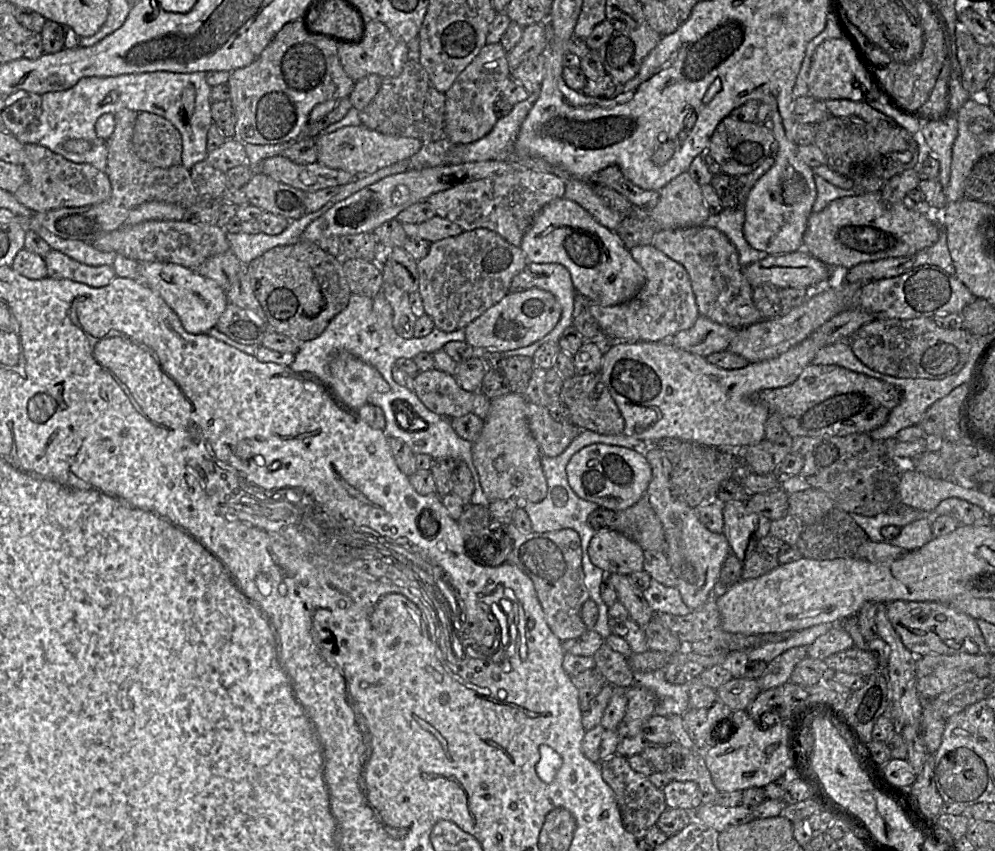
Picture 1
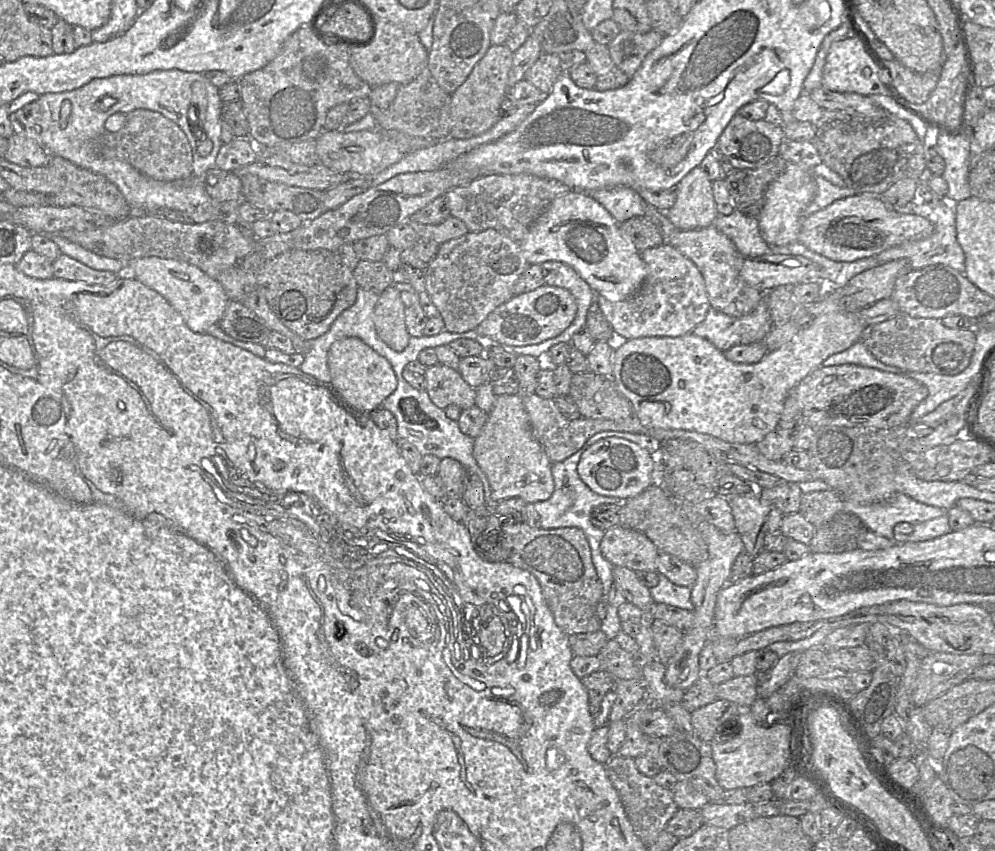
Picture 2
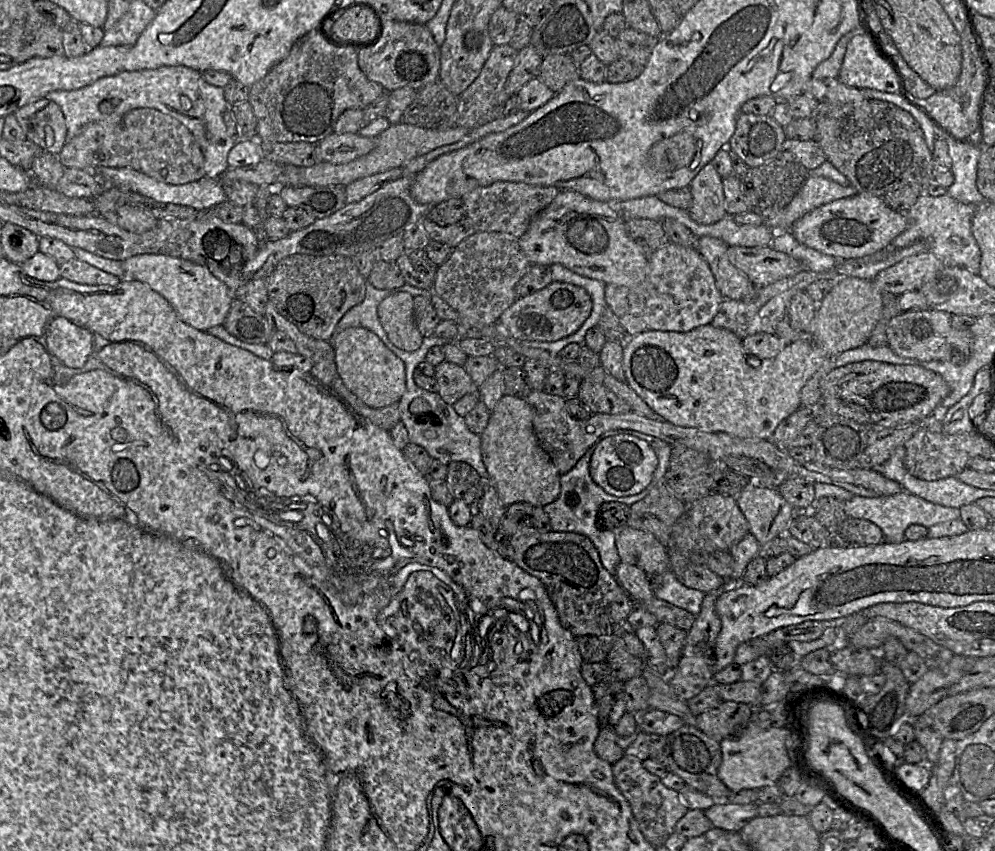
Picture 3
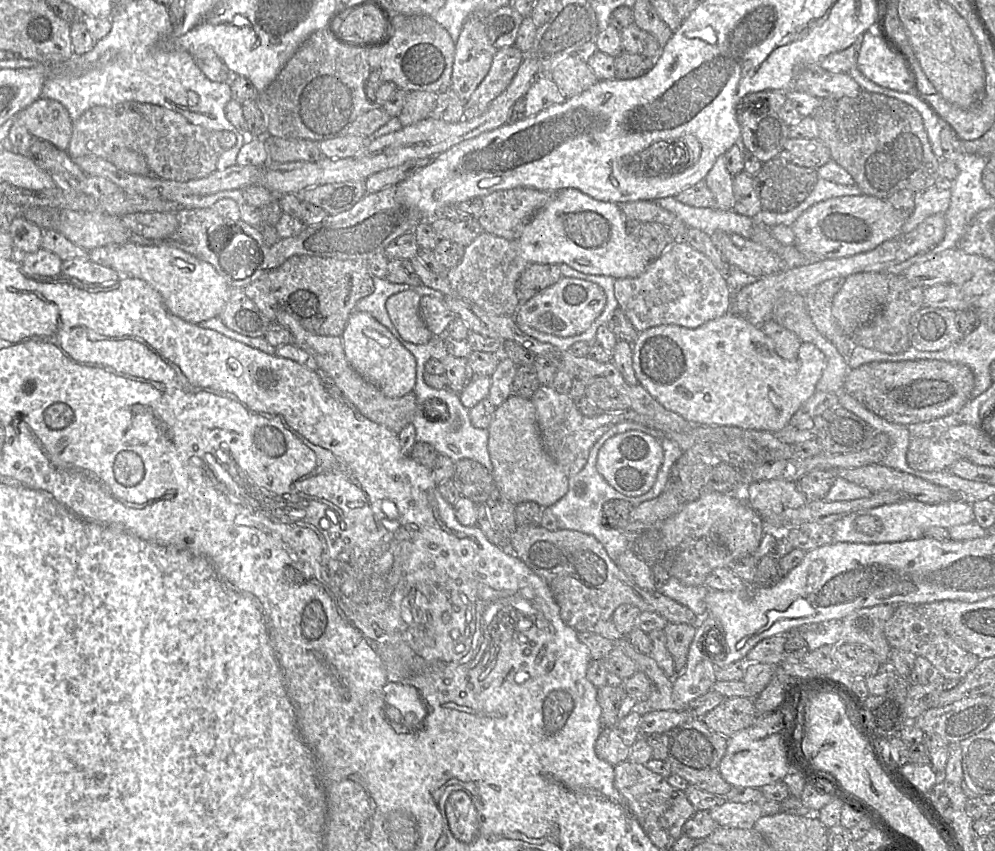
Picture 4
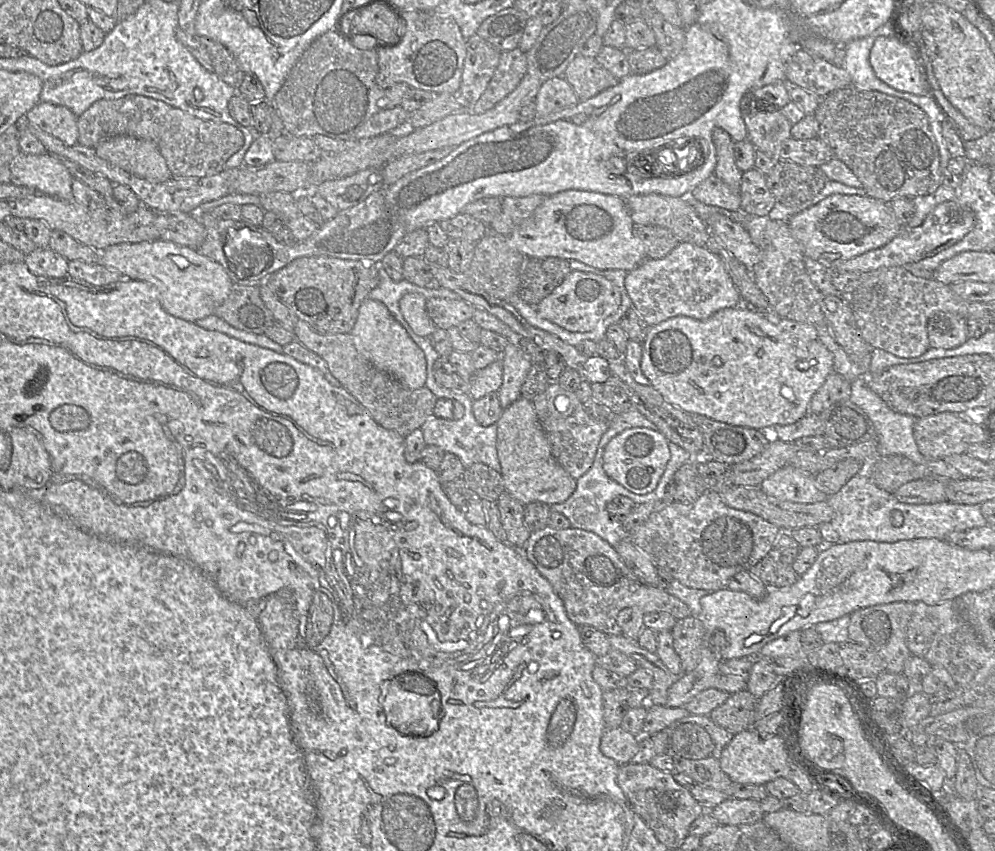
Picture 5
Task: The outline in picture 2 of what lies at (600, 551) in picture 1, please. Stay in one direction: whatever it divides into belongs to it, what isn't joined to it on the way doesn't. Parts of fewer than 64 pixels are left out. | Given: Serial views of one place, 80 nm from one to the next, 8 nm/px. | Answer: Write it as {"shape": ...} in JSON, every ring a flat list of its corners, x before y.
{"shape":[[621,525,605,531,600,550,614,567,635,572,656,571,656,560,660,553,644,533]]}

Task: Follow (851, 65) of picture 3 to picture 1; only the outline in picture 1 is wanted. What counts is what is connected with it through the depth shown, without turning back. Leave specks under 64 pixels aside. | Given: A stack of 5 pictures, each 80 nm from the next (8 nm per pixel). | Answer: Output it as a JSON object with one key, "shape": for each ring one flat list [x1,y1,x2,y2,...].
{"shape":[[848,38,828,39,820,43,812,56,807,76,808,94,818,100,848,99,876,101,884,96,874,70,866,63,856,43]]}

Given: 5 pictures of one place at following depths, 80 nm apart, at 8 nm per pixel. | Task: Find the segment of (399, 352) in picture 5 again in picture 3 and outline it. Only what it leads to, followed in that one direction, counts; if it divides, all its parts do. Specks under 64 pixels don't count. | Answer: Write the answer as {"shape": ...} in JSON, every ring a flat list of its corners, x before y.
{"shape":[[349,327,332,337,337,374,365,405,380,408,398,403,406,390,405,363,371,330]]}

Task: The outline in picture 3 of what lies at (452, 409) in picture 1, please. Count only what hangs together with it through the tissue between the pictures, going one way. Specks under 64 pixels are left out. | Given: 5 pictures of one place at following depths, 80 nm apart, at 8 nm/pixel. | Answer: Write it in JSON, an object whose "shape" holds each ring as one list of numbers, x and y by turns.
{"shape":[[445,360,435,366,435,380,436,392,450,405,476,389,464,366]]}

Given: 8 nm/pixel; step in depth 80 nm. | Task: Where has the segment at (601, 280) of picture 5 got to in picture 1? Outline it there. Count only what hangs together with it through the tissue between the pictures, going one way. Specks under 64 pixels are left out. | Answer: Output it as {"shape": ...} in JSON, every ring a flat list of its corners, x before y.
{"shape":[[532,288,508,293,463,329,464,340,477,351,493,349,507,352,526,347,548,335,558,324,562,307,555,296,545,290]]}

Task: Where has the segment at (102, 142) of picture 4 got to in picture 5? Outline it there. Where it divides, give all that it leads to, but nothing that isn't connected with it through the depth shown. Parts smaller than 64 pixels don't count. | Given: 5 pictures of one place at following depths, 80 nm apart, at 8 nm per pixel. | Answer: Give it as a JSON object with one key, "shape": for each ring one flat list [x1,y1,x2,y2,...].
{"shape":[[136,94,94,102,78,116,77,126,78,144,89,148,95,148,101,141,118,135,154,142,172,178,218,174,225,169,226,161,244,144,243,133,230,124,201,120,165,102]]}

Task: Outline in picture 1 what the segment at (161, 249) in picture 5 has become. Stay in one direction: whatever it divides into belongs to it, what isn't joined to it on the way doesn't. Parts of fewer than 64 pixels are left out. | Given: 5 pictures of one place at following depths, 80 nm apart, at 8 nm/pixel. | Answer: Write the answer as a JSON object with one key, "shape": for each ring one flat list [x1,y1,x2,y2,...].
{"shape":[[140,262,139,281,158,294,177,314,190,334,205,334,215,327,228,304,225,291,213,280,195,270,165,262]]}

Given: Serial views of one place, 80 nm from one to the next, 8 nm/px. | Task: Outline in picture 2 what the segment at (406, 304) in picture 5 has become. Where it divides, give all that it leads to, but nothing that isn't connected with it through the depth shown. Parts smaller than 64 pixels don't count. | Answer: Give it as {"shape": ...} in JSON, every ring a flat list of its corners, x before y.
{"shape":[[392,285,380,292,374,308,374,323,379,337,392,349,404,350,411,335,405,324,401,291]]}

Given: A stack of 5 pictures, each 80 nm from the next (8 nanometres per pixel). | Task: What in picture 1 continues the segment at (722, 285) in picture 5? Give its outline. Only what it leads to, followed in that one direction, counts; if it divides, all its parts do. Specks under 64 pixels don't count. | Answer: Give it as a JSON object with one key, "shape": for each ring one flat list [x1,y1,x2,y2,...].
{"shape":[[652,245,633,247,630,253,645,271,645,284,628,302,608,307,592,304,591,315,603,333,612,344,658,342,668,341,678,332,691,328,700,314,686,269]]}

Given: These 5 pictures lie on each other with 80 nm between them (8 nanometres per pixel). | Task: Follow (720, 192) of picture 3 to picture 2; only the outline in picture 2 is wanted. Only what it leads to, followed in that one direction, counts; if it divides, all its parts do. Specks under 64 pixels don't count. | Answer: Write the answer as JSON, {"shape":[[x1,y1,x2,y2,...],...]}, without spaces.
{"shape":[[696,167,675,187,675,204,665,211,677,230,694,230,712,226,719,215,707,174]]}

